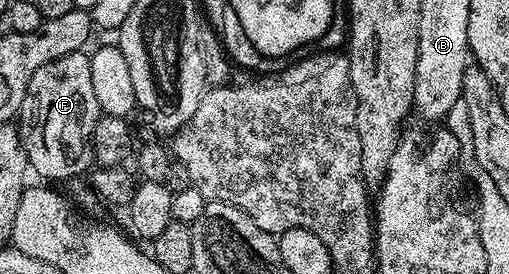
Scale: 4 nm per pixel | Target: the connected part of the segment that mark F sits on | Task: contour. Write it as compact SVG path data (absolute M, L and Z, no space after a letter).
M77 50L72 52L68 56L60 56L60 60L52 60L48 64L44 64L44 68L36 68L36 73L32 75L32 80L28 80L28 88L26 89L26 95L24 96L24 104L21 110L18 112L16 119L16 125L18 127L18 135L22 138L22 147L26 153L26 160L31 171L34 170L39 174L39 179L50 180L46 178L70 178L73 174L78 174L81 170L89 171L92 166L91 159L87 157L91 153L91 138L93 136L93 130L96 128L96 124L100 117L100 111L96 104L96 95L92 93L92 68L90 67L90 54Z

